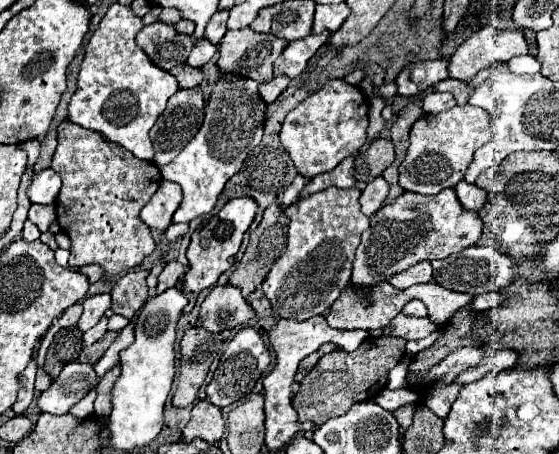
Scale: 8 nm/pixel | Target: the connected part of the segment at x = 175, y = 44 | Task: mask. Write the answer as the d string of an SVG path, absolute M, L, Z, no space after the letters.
M154 22L150 26L144 26L138 32L136 44L150 56L150 60L156 66L170 70L170 68L186 62L194 42L190 36L182 36L182 34L174 32L174 28L170 24Z

